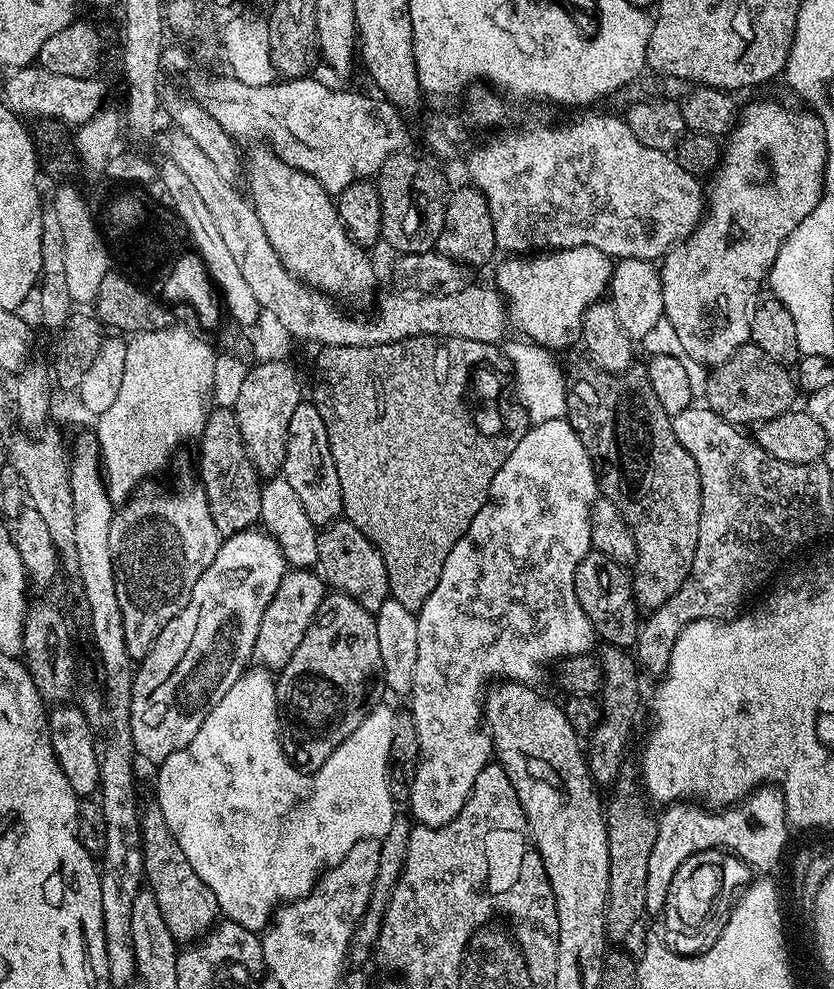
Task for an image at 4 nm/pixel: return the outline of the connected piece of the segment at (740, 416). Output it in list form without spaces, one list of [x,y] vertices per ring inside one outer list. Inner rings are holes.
[[[751,342],[743,344],[726,362],[711,369],[708,381],[704,384],[707,407],[712,408],[723,419],[737,426],[755,426],[778,414],[789,411],[798,397],[794,376],[785,365],[774,362],[774,358]]]

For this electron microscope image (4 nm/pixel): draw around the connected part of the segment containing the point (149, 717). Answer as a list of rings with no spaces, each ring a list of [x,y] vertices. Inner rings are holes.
[[[249,530],[239,532],[227,537],[221,543],[218,554],[214,554],[214,562],[210,562],[210,566],[206,566],[206,570],[202,570],[202,578],[198,578],[198,582],[194,582],[194,590],[190,594],[189,600],[192,602],[192,639],[188,640],[188,632],[162,632],[162,634],[158,634],[158,638],[152,643],[152,649],[143,653],[141,660],[144,661],[141,664],[139,661],[136,668],[132,697],[130,698],[130,726],[132,727],[132,741],[136,747],[136,755],[141,761],[143,759],[149,760],[152,766],[158,766],[163,760],[170,758],[170,754],[174,754],[174,750],[182,750],[182,746],[186,746],[194,739],[194,734],[198,734],[198,726],[202,726],[202,722],[206,722],[206,714],[210,714],[210,710],[214,710],[214,706],[218,706],[218,702],[222,702],[226,690],[230,690],[230,686],[234,686],[234,682],[238,682],[238,678],[246,671],[252,657],[254,638],[258,636],[258,625],[262,622],[262,614],[266,612],[266,606],[270,606],[270,598],[274,598],[274,590],[278,590],[278,582],[282,582],[285,571],[286,565],[282,550],[276,539],[268,535],[267,531]]]

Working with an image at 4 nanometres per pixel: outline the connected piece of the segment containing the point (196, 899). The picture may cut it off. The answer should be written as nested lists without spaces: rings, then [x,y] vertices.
[[[154,802],[140,813],[140,837],[144,843],[146,888],[154,894],[154,898],[158,898],[158,910],[162,910],[166,926],[170,926],[170,934],[177,942],[201,940],[221,919],[218,898],[214,898],[210,886],[198,878],[186,854],[182,854],[182,846],[178,846],[174,834],[170,834],[170,826],[166,826],[162,810]]]

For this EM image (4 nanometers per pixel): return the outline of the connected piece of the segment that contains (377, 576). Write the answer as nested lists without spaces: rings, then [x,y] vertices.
[[[334,520],[319,529],[316,562],[329,589],[345,592],[370,613],[375,614],[390,598],[386,562],[382,562],[382,554],[374,546],[374,542],[370,542],[370,538],[366,538],[366,534],[362,534],[362,530],[358,530],[358,526],[354,526],[349,520]]]

